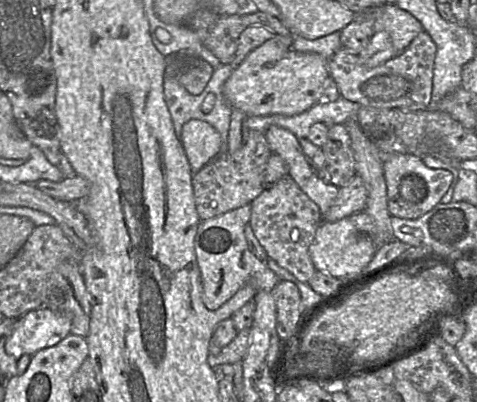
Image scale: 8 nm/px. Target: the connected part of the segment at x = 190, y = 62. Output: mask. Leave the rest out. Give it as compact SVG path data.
M172 53L166 57L166 77L173 77L190 94L200 94L214 71L206 61L185 53Z

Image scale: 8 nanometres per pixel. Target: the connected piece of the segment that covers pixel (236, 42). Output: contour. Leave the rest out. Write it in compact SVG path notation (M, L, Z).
M215 6L197 9L186 21L185 26L195 31L201 43L221 64L237 67L255 48L270 39L275 39L287 48L292 48L295 35L282 21L265 12L252 14L224 15Z

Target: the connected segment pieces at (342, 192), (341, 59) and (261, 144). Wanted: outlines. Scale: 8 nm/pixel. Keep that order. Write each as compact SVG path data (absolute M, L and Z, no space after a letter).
M359 175L345 187L339 188L337 198L329 210L322 216L322 222L335 222L361 212L367 202L367 190Z
M423 30L404 51L377 67L365 67L360 62L359 54L342 47L328 60L328 70L341 97L346 100L365 107L416 111L429 108L435 55L436 45Z
M248 130L238 150L220 153L194 174L194 199L201 221L250 204L257 198L267 187L264 172L271 154L265 135L257 130Z

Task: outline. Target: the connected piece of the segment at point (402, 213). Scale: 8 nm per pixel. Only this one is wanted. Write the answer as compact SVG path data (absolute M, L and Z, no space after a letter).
M384 153L384 176L389 212L403 219L417 219L433 209L440 203L453 180L451 172L429 168L420 156L407 153Z

